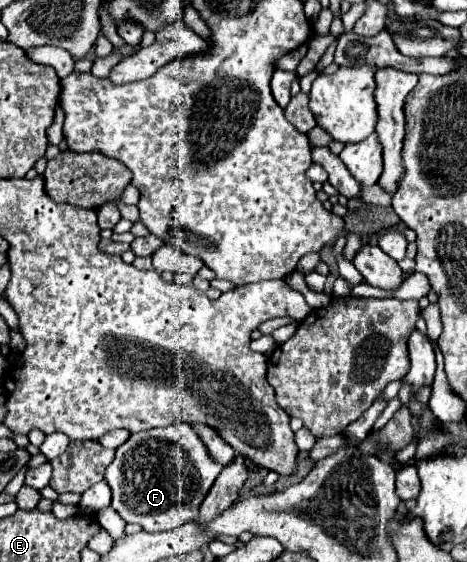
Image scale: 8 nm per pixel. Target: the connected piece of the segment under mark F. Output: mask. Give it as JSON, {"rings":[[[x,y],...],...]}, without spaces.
{"rings":[[[178,422],[132,434],[106,468],[106,482],[112,488],[112,508],[128,524],[140,524],[146,532],[162,532],[196,518],[196,510],[220,472],[222,464],[214,462],[192,426]]]}

